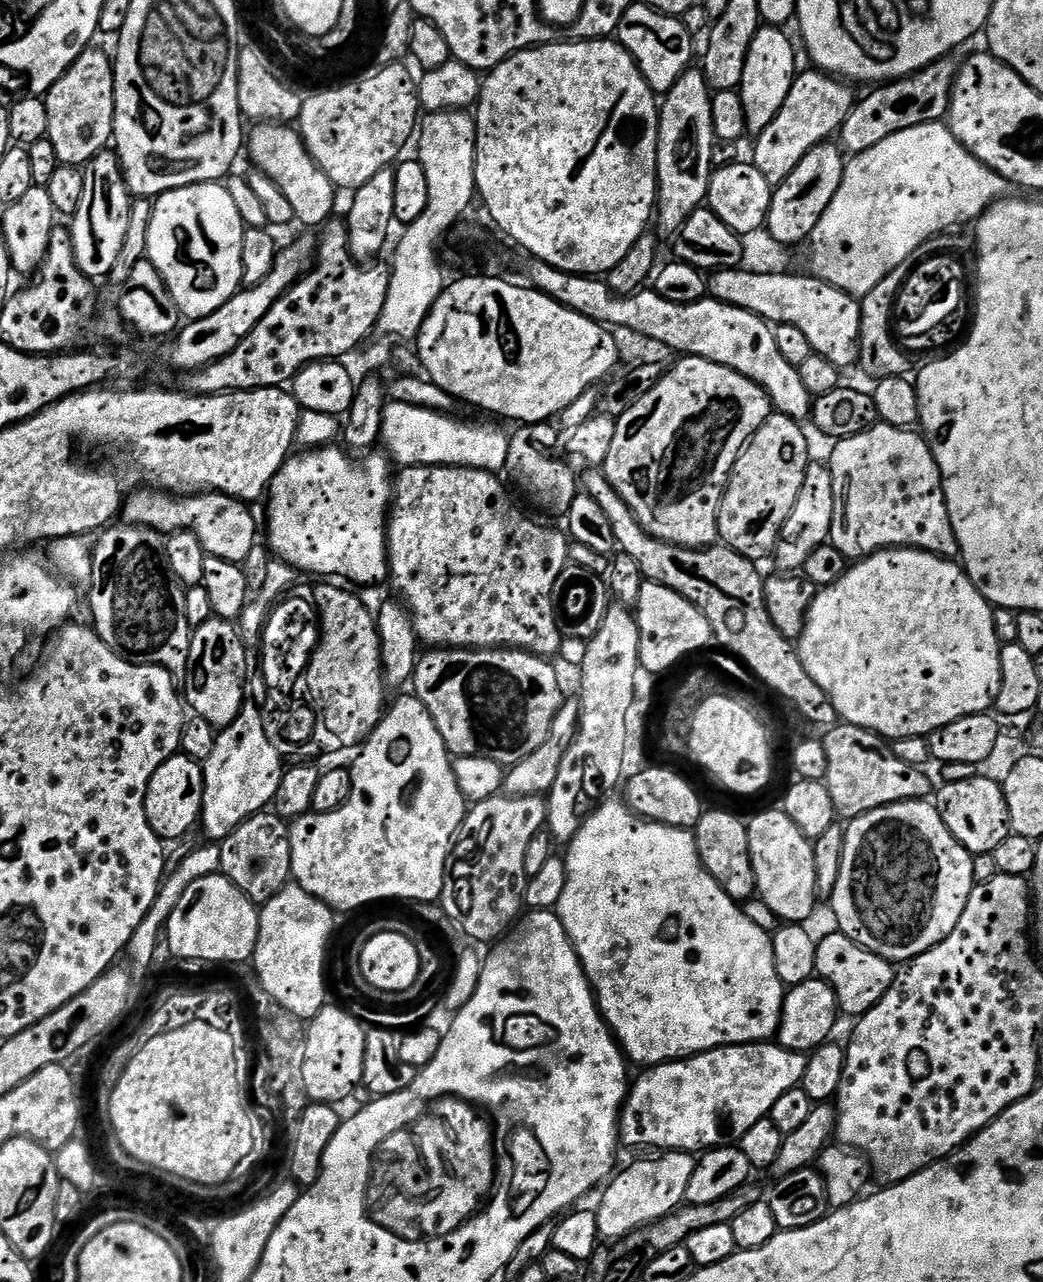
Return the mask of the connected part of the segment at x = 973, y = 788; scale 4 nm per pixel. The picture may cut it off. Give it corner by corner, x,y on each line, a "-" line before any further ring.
977,774
966,782
941,783
934,796
934,803
942,822
946,822
946,830
954,834
954,838
964,849
973,854
991,854
1011,833
1010,810
1006,806
1003,787
992,780
987,780
984,774

